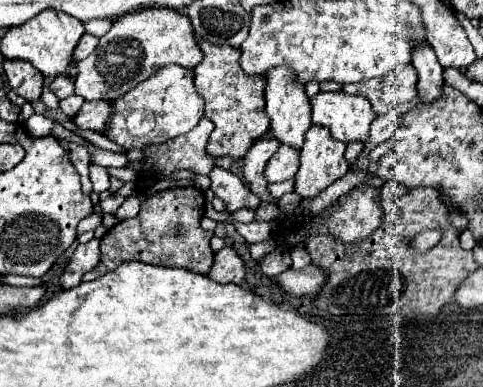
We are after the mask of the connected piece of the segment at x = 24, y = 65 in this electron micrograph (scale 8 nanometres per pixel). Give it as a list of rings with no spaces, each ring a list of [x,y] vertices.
[[[5,60],[3,70],[7,74],[7,82],[11,90],[15,90],[25,100],[37,100],[41,96],[43,74],[39,74],[29,62],[23,60]]]

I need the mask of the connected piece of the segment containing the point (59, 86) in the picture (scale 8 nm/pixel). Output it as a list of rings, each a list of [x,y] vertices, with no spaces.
[[[57,76],[53,82],[51,82],[51,92],[57,96],[57,98],[67,98],[69,94],[73,94],[73,78],[71,76]]]

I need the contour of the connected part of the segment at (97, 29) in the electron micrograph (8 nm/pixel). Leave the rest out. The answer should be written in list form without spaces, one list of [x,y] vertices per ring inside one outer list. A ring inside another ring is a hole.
[[[101,18],[101,20],[89,20],[89,22],[83,22],[83,26],[85,26],[85,32],[87,32],[87,34],[93,34],[93,36],[101,38],[101,36],[111,28],[111,22]]]

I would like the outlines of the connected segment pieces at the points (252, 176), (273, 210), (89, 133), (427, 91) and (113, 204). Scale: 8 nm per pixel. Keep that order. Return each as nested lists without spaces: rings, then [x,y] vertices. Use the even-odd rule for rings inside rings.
[[[259,138],[257,142],[253,142],[253,146],[243,158],[243,176],[249,182],[251,191],[255,192],[261,200],[273,200],[267,192],[267,178],[263,176],[263,170],[277,148],[279,148],[277,140]]]
[[[261,202],[256,209],[257,221],[271,221],[275,219],[279,214],[278,205],[275,202]]]
[[[75,126],[73,127],[73,131],[104,150],[109,150],[109,151],[124,153],[124,154],[127,153],[127,151],[123,147],[112,142],[105,135],[101,133],[92,130],[79,130]]]
[[[427,40],[415,42],[411,62],[419,74],[419,96],[425,104],[433,102],[435,98],[439,98],[439,90],[443,86],[443,68],[439,66],[435,52]]]
[[[111,195],[99,203],[102,213],[114,213],[123,204],[125,198],[122,196]]]

